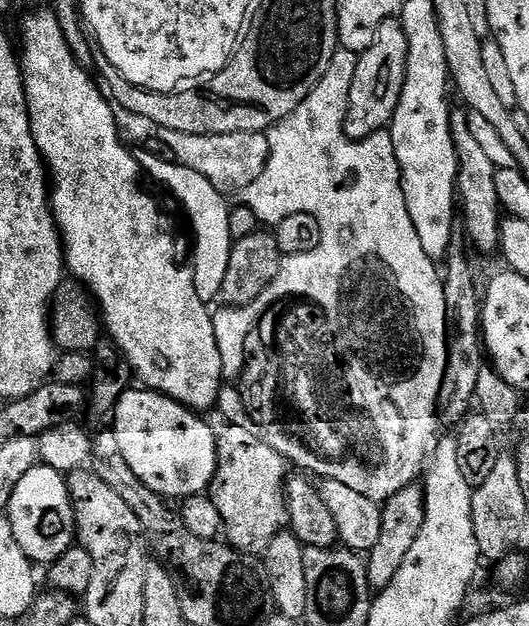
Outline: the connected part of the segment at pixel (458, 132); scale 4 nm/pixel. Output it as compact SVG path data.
M454 109L449 116L449 127L453 133L453 143L457 153L457 192L459 195L459 214L463 219L465 233L471 241L474 251L481 254L498 253L501 245L501 224L503 221L503 209L499 195L495 190L495 176L498 168L491 164L491 159L485 155L485 150L471 136L471 124L469 123L469 110Z

